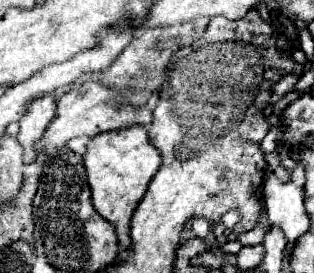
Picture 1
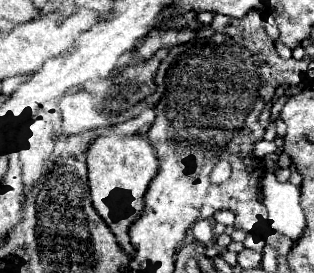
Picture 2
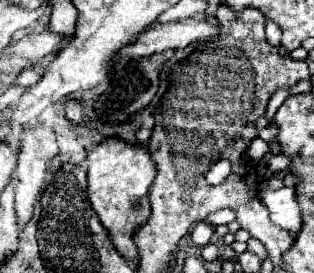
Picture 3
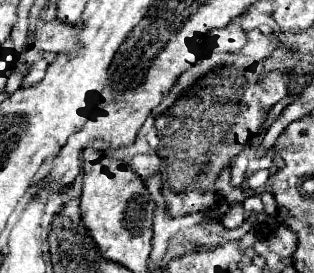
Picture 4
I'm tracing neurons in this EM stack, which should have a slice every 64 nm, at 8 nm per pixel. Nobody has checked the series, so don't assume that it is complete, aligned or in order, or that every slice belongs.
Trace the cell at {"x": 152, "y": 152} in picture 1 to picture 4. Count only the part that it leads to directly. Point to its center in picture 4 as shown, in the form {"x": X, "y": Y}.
{"x": 117, "y": 207}

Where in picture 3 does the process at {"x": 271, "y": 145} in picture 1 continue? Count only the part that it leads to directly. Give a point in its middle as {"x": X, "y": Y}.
{"x": 259, "y": 147}

